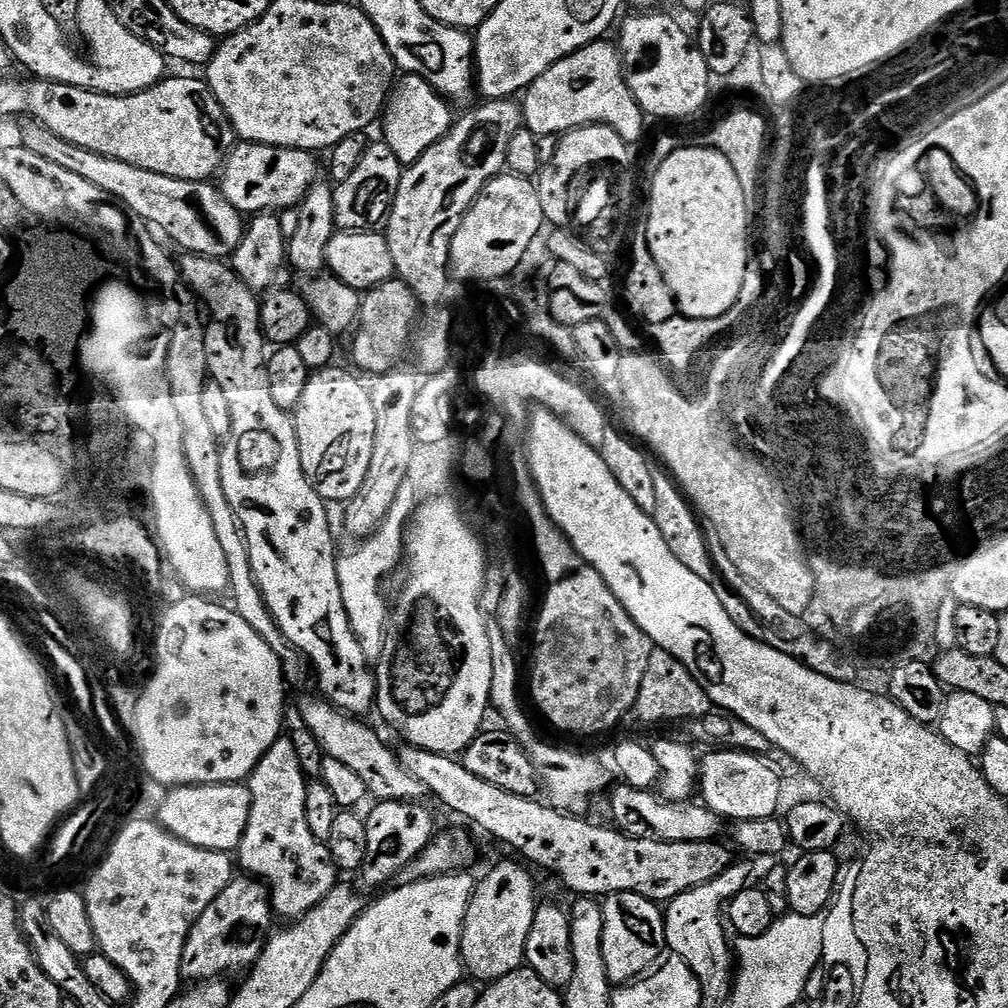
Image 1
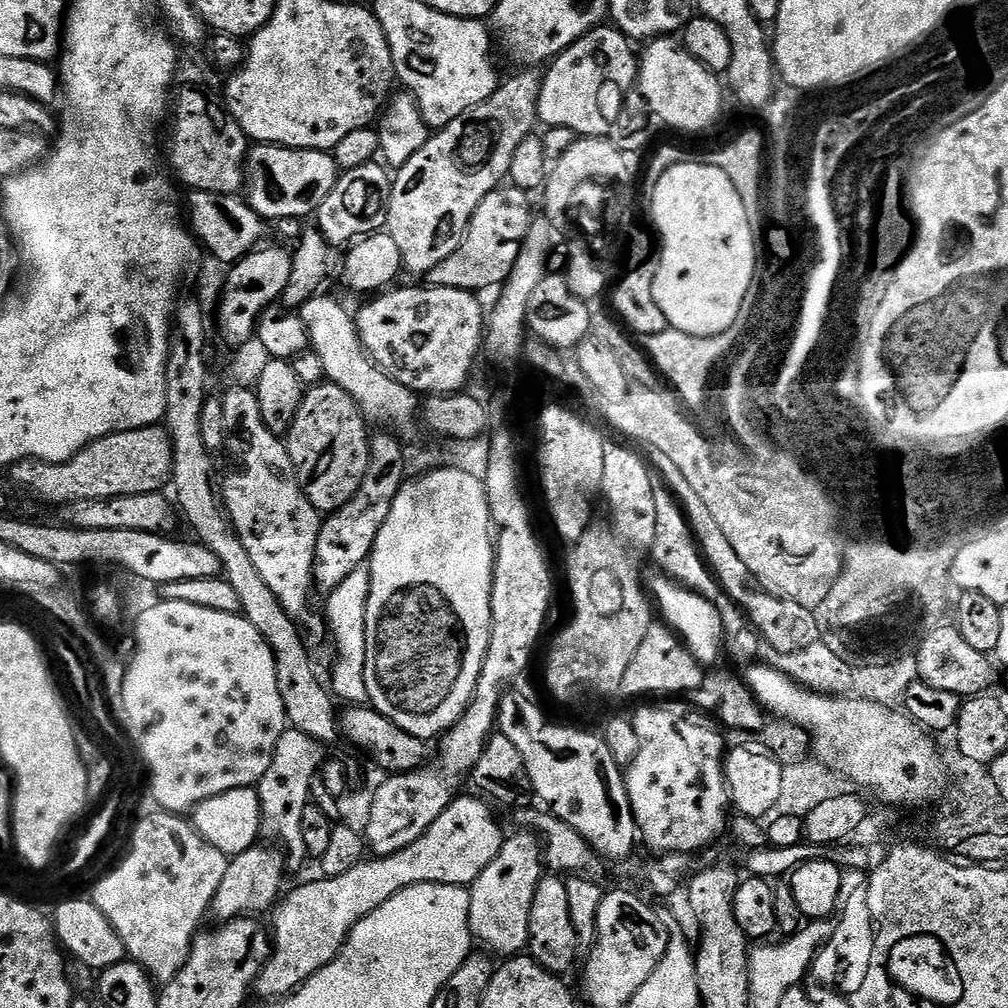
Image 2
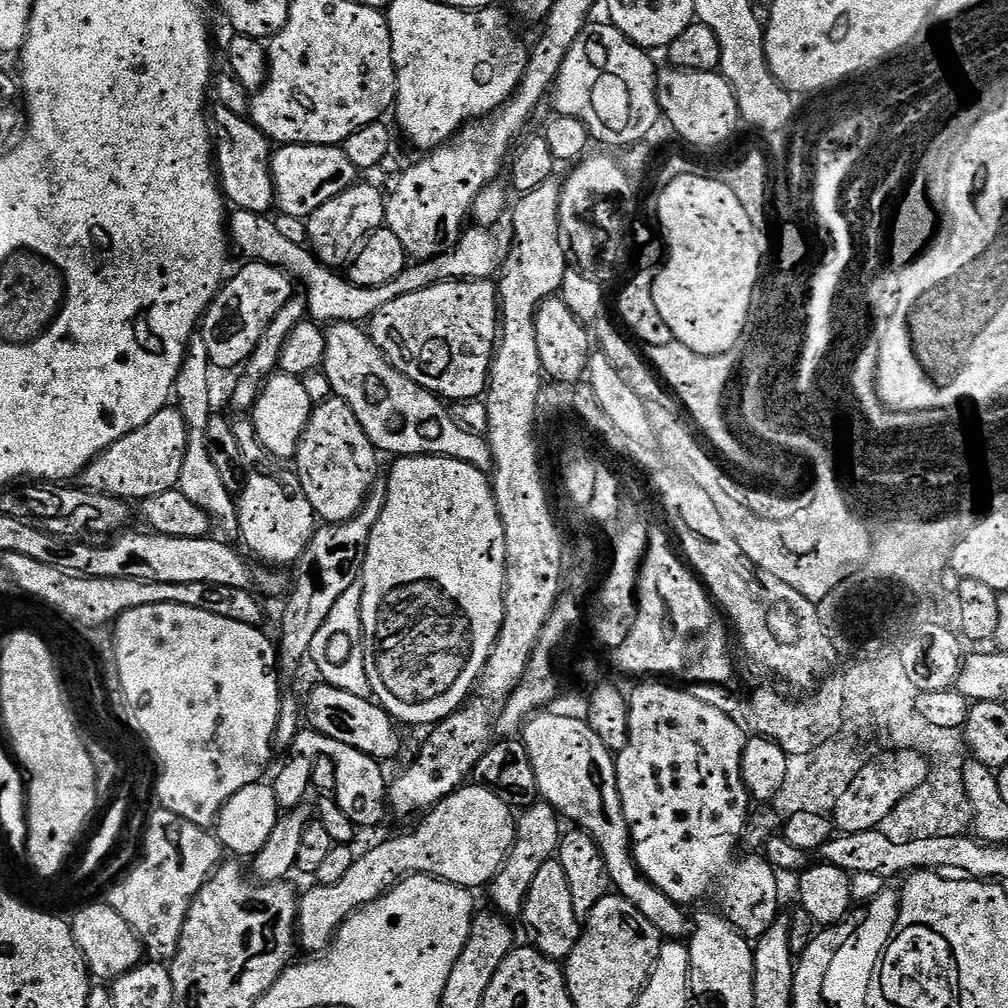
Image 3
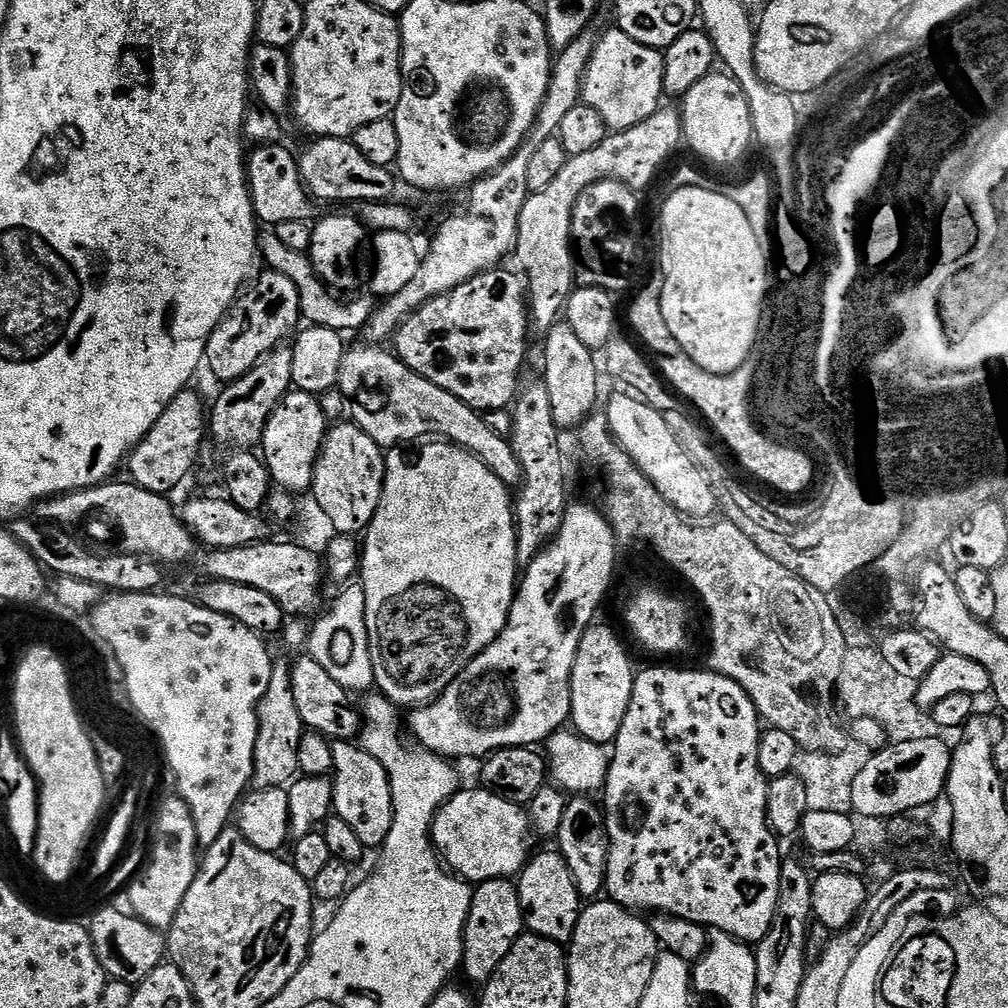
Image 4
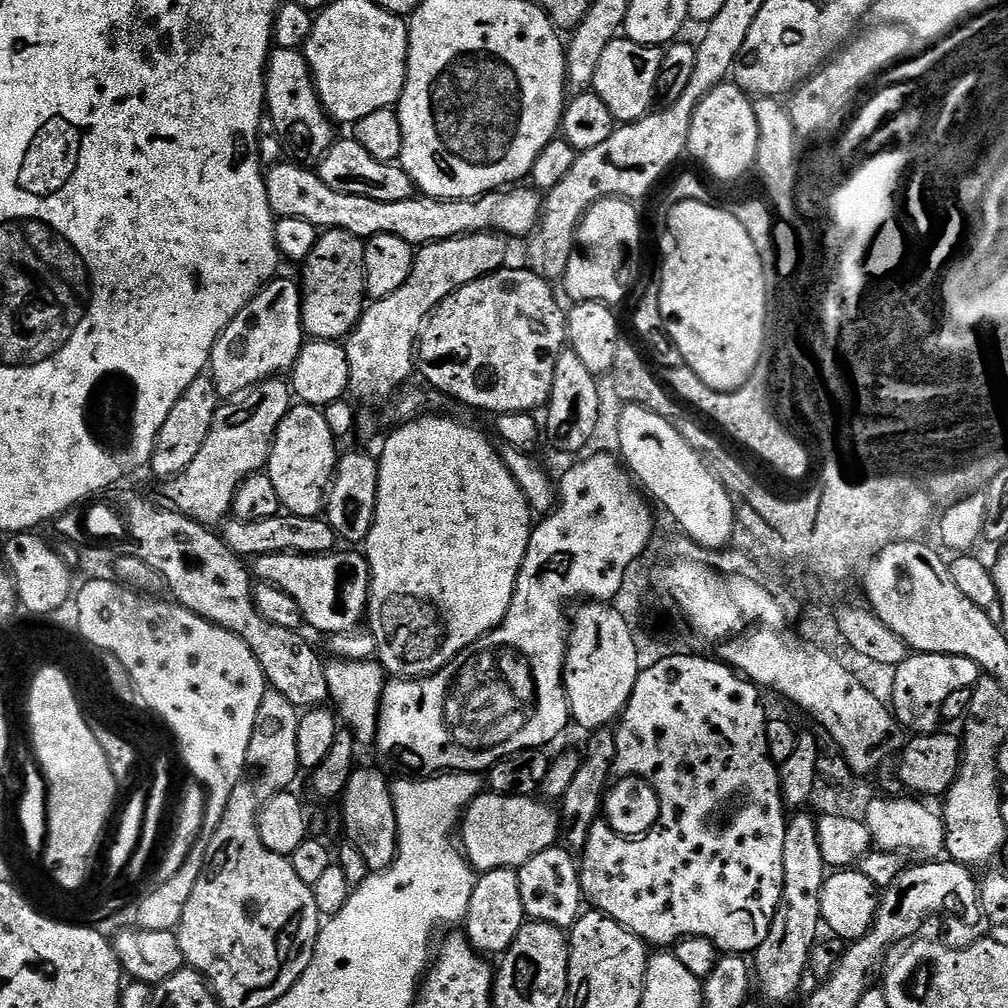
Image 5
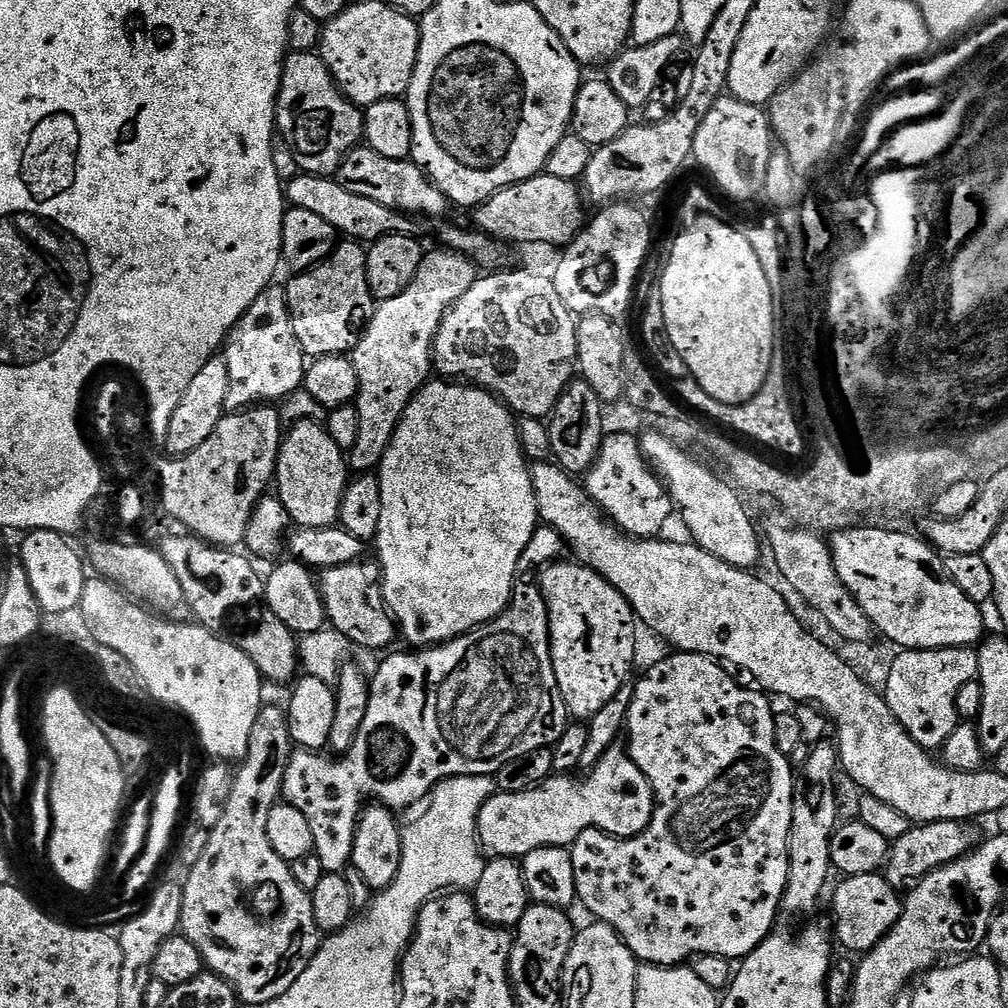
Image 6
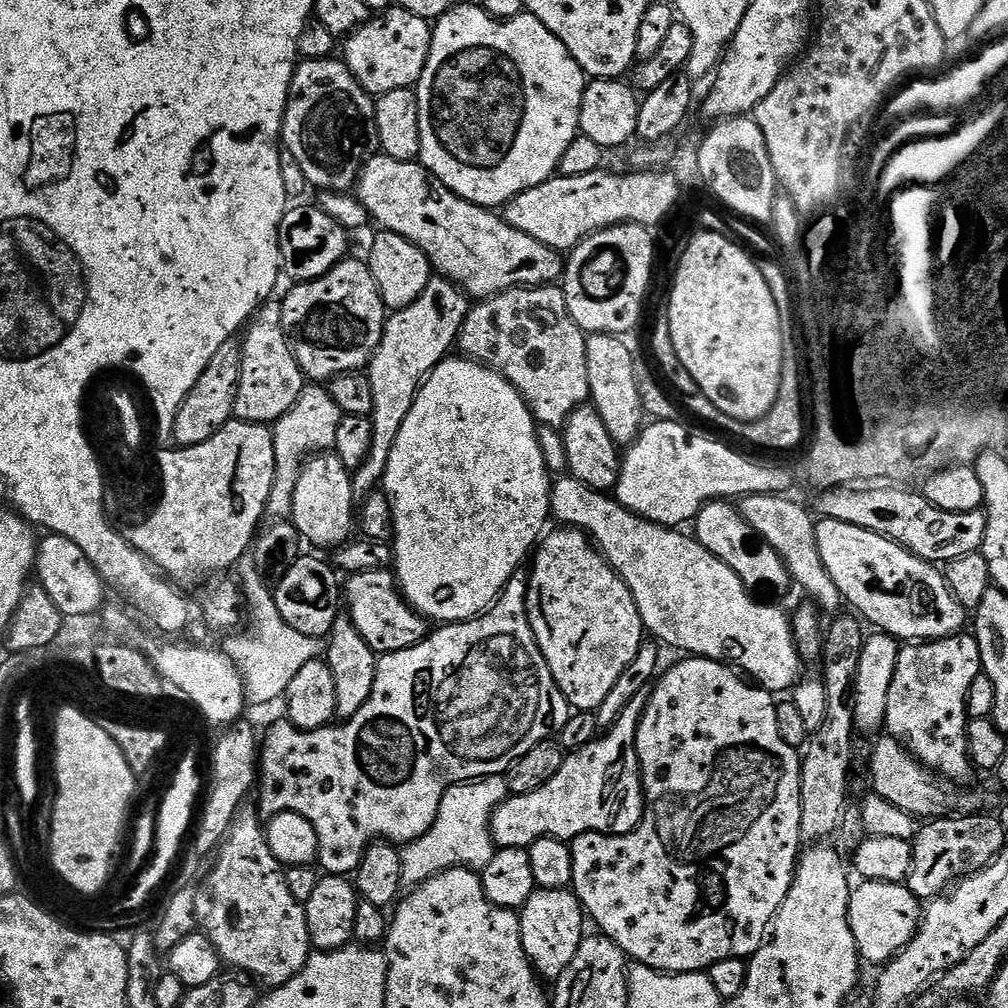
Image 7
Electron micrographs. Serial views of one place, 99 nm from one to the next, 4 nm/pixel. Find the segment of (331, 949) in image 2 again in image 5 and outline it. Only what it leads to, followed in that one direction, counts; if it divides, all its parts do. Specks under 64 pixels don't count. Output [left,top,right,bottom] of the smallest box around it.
[458,794,561,874]

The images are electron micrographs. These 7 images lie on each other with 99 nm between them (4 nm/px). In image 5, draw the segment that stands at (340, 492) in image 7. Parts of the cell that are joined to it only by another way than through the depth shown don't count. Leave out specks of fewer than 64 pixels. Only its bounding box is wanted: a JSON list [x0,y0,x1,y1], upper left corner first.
[266,403,338,516]

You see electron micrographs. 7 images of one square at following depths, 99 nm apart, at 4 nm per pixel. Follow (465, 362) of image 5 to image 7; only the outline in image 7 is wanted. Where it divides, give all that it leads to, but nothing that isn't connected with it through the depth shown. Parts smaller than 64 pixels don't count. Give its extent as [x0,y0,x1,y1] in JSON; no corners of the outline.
[458,287,592,429]

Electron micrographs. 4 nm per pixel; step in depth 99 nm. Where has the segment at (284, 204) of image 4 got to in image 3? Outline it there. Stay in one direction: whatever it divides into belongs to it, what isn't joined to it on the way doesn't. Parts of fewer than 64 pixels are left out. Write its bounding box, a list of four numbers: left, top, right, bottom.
[210,106,276,213]

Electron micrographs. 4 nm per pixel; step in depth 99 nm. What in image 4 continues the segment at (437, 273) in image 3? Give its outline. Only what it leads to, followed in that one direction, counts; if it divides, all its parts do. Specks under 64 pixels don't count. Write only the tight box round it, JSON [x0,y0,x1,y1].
[258,231,374,334]

